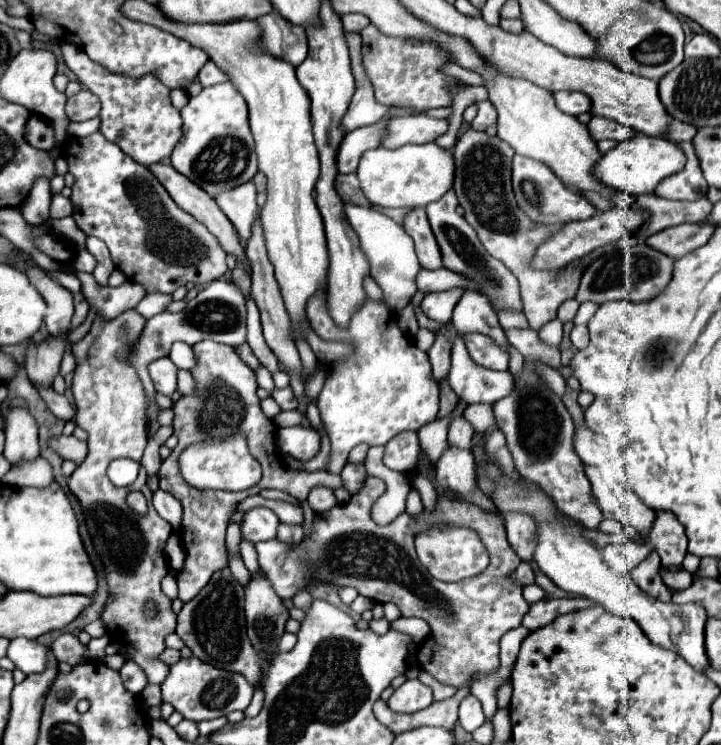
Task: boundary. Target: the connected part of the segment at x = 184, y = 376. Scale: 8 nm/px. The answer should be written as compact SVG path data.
M179 370L177 374L178 387L177 391L182 396L191 395L195 391L195 382L189 371Z

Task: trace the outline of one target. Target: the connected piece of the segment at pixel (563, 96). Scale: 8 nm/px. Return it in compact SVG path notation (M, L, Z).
M556 91L554 93L556 105L560 111L568 115L580 115L590 111L590 99L582 93L570 93L570 91Z

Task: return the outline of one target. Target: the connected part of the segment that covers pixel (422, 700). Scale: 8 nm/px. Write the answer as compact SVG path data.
M406 681L388 699L388 707L396 713L416 713L432 703L432 689L420 681Z

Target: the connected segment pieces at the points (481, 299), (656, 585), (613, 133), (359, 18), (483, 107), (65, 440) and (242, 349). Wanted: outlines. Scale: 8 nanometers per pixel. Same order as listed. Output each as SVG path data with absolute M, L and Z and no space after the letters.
M464 291L452 313L452 325L460 335L482 333L492 337L500 347L508 349L508 339L496 319L490 299L480 291Z
M652 551L652 555L648 555L648 559L632 571L632 579L644 593L660 601L672 601L672 593L660 577L660 557L656 555L656 551Z
M592 117L592 121L588 123L588 129L590 129L590 137L594 141L600 141L600 139L626 141L628 137L636 135L630 127L624 127L622 123L616 123L616 121L604 119L604 117Z
M352 13L352 15L344 15L342 23L344 23L344 31L346 33L360 33L368 25L368 19L364 15Z
M478 101L476 103L476 107L478 107L478 115L476 115L476 119L470 123L476 131L486 131L486 127L488 125L492 125L492 123L496 123L496 109L492 107L492 103L490 101Z
M58 435L58 437L50 437L48 439L48 447L52 451L56 451L62 459L70 459L74 463L82 463L86 453L88 453L88 447L84 441L78 441L74 435L66 437L66 435Z
M244 343L244 345L238 345L238 347L234 347L236 351L238 351L238 355L240 355L240 359L246 363L254 372L261 367L260 362L252 353L252 349L248 347L248 343Z

